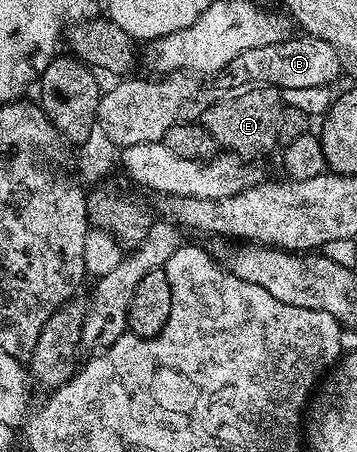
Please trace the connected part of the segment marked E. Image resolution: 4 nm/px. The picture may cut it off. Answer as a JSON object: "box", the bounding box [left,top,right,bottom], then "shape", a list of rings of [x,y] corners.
{"box":[202,86,285,160],"shape":[[[274,86],[251,88],[248,92],[233,94],[231,97],[218,100],[218,104],[210,104],[206,108],[202,125],[210,136],[214,136],[217,147],[229,154],[236,154],[245,160],[264,158],[276,142],[281,141],[280,121],[285,108],[282,90]]]}

